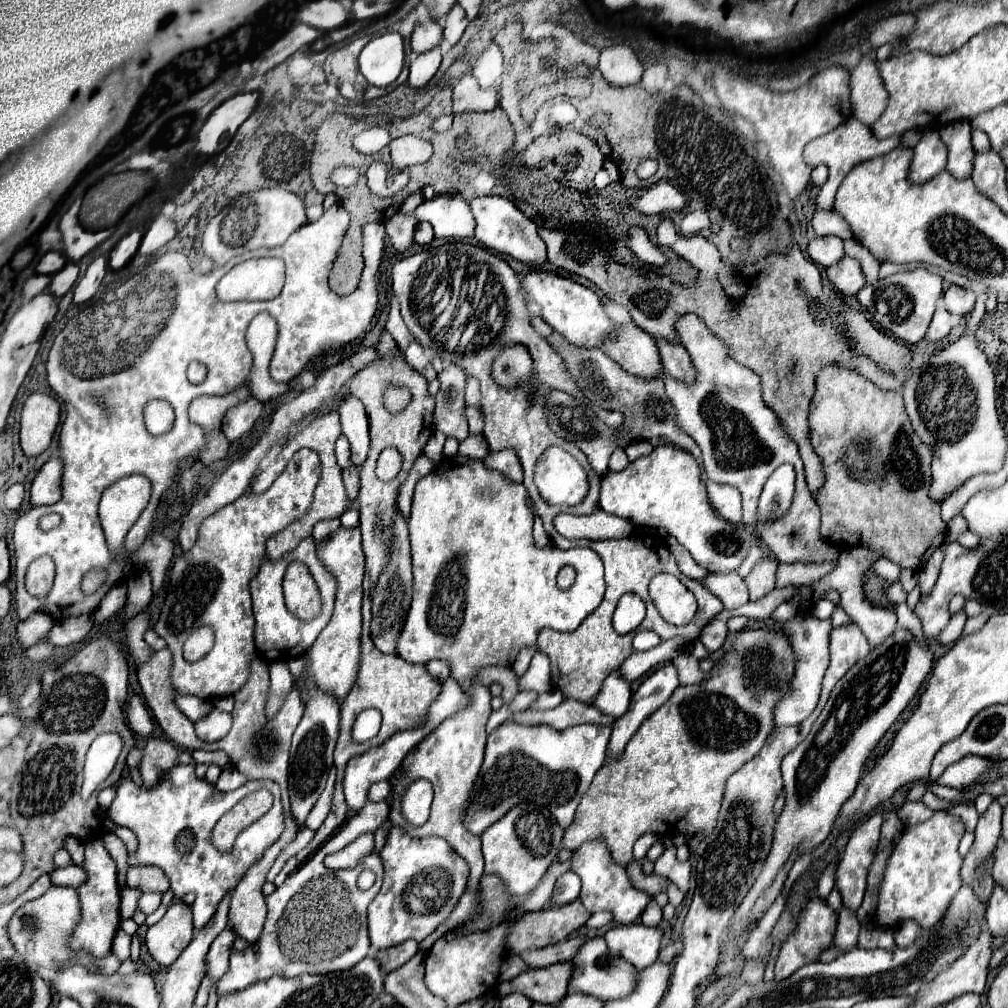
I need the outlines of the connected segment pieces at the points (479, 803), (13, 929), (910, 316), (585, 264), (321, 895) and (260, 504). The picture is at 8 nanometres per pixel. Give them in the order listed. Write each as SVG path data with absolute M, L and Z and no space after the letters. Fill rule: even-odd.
M514 721L500 725L488 735L484 765L462 815L466 829L474 835L482 835L510 809L526 801L550 809L558 825L566 829L572 823L574 811L582 795L588 791L596 771L604 765L608 739L610 727L598 725L574 725L564 731L556 731L548 725L526 727Z
M50 887L42 897L22 905L16 915L10 919L8 925L8 933L10 939L14 943L14 947L20 953L28 953L30 951L30 943L34 949L34 961L40 967L48 967L56 971L56 959L64 959L64 951L66 951L66 959L92 959L90 963L86 963L86 967L90 967L92 971L100 971L100 973L114 973L120 967L120 959L110 951L108 957L96 959L90 953L76 953L70 949L64 949L64 943L68 943L72 929L76 929L76 925L80 923L80 903L78 903L78 893L72 887Z
M914 269L906 273L896 273L866 285L858 293L858 301L862 307L868 307L872 321L876 321L880 329L894 333L898 339L914 345L920 339L924 339L940 295L942 295L942 277L926 269Z
M540 229L540 237L548 247L548 261L554 267L590 279L608 295L608 299L626 307L634 323L646 333L652 333L656 339L680 343L674 323L686 313L698 315L706 327L728 347L730 357L736 363L760 375L762 399L778 415L786 435L798 443L806 469L806 481L814 497L820 491L820 485L824 485L824 467L810 445L808 429L808 409L816 391L816 373L828 363L838 363L842 367L856 369L882 391L902 391L902 383L894 379L892 373L884 373L868 357L856 357L850 351L840 327L824 325L810 315L808 299L816 305L824 305L826 295L822 293L818 265L806 259L796 243L792 243L786 255L772 253L764 261L742 269L742 277L738 279L738 275L722 263L718 249L704 237L682 237L680 243L678 233L672 233L670 249L698 269L698 285L688 289L670 281L668 277L614 263L582 231Z
M386 801L366 803L366 807L354 813L338 833L334 833L298 871L288 875L288 879L266 897L268 919L264 923L260 939L244 951L232 951L228 973L218 981L218 993L240 991L248 985L268 979L272 975L288 975L292 973L334 973L346 971L360 963L370 951L368 925L366 925L366 909L370 901L376 897L382 885L382 861L376 853L368 855L362 865L346 871L332 871L324 867L324 857L328 853L344 849L362 833L376 831L384 817L388 817ZM370 869L376 875L370 891L358 891L356 879L358 875Z
M300 449L292 461L286 465L282 475L274 481L274 485L260 493L260 495L242 495L234 503L222 507L214 515L210 515L198 533L196 545L182 553L176 563L172 565L168 573L166 583L166 601L162 607L162 615L154 627L156 633L164 633L164 639L168 643L168 649L174 655L174 667L172 667L172 681L180 695L196 695L200 699L216 699L224 695L234 695L236 689L240 689L248 675L250 675L250 663L258 657L256 645L254 645L254 615L252 615L252 601L250 601L250 579L256 577L260 563L266 555L266 541L268 537L280 533L280 529L286 529L292 525L292 521L298 521L304 511L312 505L314 489L320 481L320 457L316 451ZM208 625L214 629L214 647L212 653L206 653L202 659L188 663L182 657L182 645L186 637L202 627Z

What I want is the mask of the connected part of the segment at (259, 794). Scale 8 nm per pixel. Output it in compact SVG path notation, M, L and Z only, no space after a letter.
M268 790L257 791L248 796L216 823L211 839L218 849L222 849L222 851L230 849L234 843L234 837L272 807L273 797Z

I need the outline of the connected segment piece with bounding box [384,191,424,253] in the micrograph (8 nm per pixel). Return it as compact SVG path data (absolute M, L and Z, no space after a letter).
M414 193L412 197L408 197L402 205L402 209L390 217L384 225L386 225L386 235L390 237L394 249L398 253L404 253L410 245L414 245L414 227L416 227L416 219L410 215L410 211L414 211L420 201L424 201L422 193Z

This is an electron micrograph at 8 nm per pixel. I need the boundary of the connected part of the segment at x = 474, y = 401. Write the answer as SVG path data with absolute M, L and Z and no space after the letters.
M467 378L465 387L465 402L467 405L480 407L480 385L476 379Z

